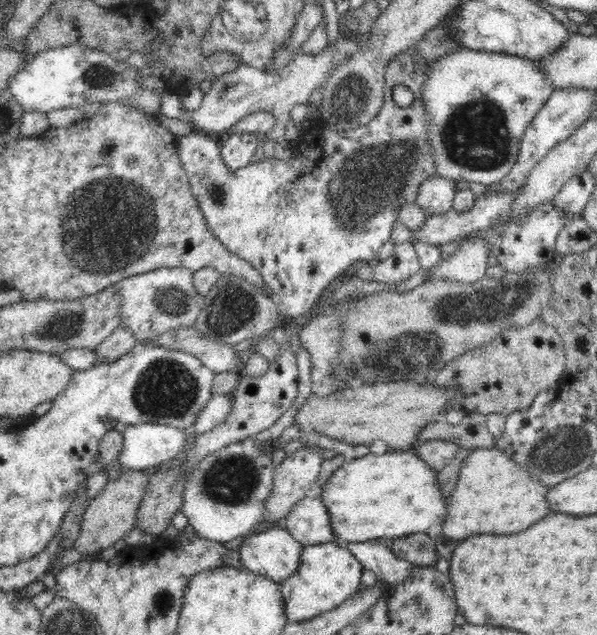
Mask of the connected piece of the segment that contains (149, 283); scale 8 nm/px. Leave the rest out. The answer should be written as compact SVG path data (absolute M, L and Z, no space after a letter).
M166 266L122 279L119 282L121 325L131 330L138 341L148 341L184 325L195 326L203 306L193 285L193 274L184 267Z

